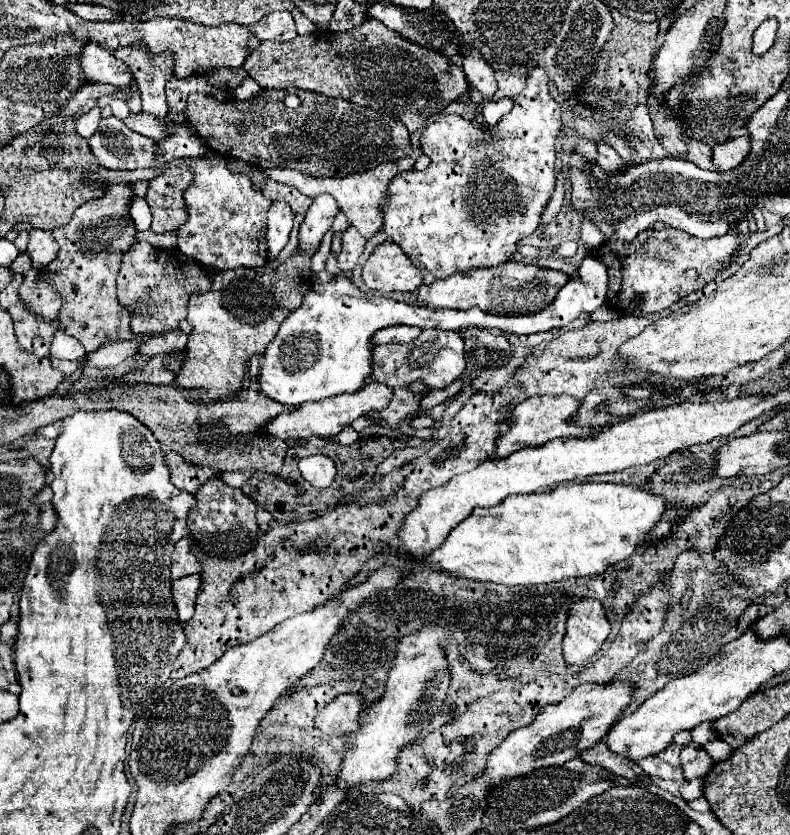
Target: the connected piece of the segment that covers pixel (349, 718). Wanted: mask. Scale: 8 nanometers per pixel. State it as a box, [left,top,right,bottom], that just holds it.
[316,694,366,734]

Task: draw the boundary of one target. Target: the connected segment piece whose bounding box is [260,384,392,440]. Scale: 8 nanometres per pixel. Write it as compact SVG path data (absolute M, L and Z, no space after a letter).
M366 384L362 386L362 392L354 394L340 394L334 398L326 398L320 402L306 402L296 406L290 412L278 414L276 418L270 420L270 424L262 426L260 432L268 438L274 440L288 440L288 438L310 438L310 436L320 436L320 438L332 438L336 436L344 426L350 426L358 416L364 416L370 410L382 410L390 402L390 388L386 384Z

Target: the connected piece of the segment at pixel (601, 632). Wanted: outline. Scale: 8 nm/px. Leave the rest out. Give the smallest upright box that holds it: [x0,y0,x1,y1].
[564,598,610,664]

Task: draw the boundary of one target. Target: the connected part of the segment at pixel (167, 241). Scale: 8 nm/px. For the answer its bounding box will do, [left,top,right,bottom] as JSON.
[136,230,176,248]

